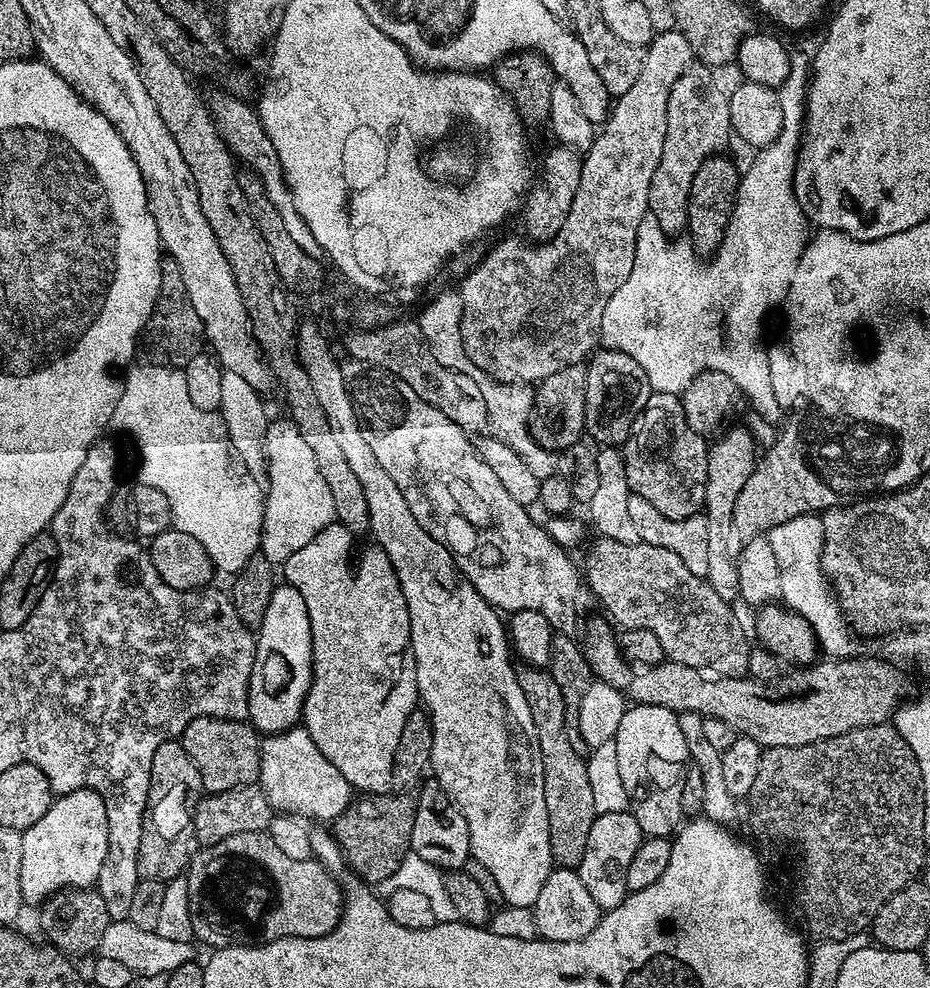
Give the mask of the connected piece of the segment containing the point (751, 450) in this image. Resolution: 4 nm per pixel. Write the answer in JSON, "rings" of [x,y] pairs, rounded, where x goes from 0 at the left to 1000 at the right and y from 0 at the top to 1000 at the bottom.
{"rings":[[[787,433],[784,437],[777,437],[775,436],[765,446],[761,455],[759,504],[755,520],[761,525],[761,535],[763,536],[763,573],[759,586],[763,593],[768,593],[772,605],[787,609],[795,604],[796,594],[794,593],[791,569],[785,562],[783,553],[785,524],[789,524],[789,508],[794,508],[794,500],[798,500],[798,492],[802,492],[802,484],[806,484],[806,480],[811,480],[815,453],[813,457],[813,445],[800,433]]]}

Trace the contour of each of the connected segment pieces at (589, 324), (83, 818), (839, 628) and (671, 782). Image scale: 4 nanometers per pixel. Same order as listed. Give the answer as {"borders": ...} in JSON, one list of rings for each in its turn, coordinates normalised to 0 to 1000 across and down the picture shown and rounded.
{"borders":[[[[728,30],[722,32],[706,32],[702,35],[701,44],[696,46],[690,72],[682,82],[682,87],[673,91],[673,95],[661,98],[657,106],[653,121],[642,133],[641,142],[632,153],[627,155],[628,167],[626,168],[626,180],[622,184],[622,196],[617,196],[617,209],[613,209],[613,217],[609,217],[609,226],[604,233],[596,237],[594,243],[584,245],[565,245],[559,243],[542,243],[533,247],[516,263],[513,271],[503,275],[503,280],[492,288],[495,298],[495,337],[497,338],[497,350],[501,354],[506,371],[518,372],[526,382],[532,383],[537,388],[552,391],[572,391],[577,387],[591,383],[591,379],[600,379],[600,374],[609,374],[609,370],[628,368],[633,363],[634,357],[642,351],[645,327],[647,326],[647,314],[652,306],[673,285],[677,279],[677,273],[684,260],[684,242],[686,241],[686,229],[690,221],[698,218],[697,201],[699,200],[699,184],[703,180],[703,172],[710,163],[712,156],[712,144],[716,144],[716,103],[720,103],[720,91],[725,91],[725,83],[746,64],[746,58],[741,43],[733,33]]],[[[95,798],[70,802],[23,846],[23,900],[29,916],[42,916],[68,899],[100,898],[117,859],[117,830],[112,809]]],[[[870,520],[860,522],[860,534],[856,534],[856,522],[849,524],[845,528],[841,528],[837,532],[826,535],[824,539],[826,551],[832,553],[832,566],[837,569],[837,581],[839,582],[839,603],[842,610],[852,618],[857,619],[862,626],[867,626],[867,630],[871,630],[871,634],[877,643],[877,651],[881,659],[890,666],[912,666],[917,663],[916,660],[920,656],[918,641],[908,622],[903,618],[903,610],[899,608],[899,604],[895,598],[895,592],[890,590],[890,586],[886,584],[882,577],[882,558],[884,557],[884,549],[886,548],[886,528],[881,521]]],[[[681,712],[672,716],[669,723],[669,735],[665,735],[662,744],[665,757],[665,780],[675,805],[675,817],[682,828],[686,828],[686,836],[690,836],[694,847],[722,847],[732,837],[733,827],[733,791],[738,787],[738,779],[742,776],[738,747],[729,736],[729,724],[716,715],[699,715]]]]}

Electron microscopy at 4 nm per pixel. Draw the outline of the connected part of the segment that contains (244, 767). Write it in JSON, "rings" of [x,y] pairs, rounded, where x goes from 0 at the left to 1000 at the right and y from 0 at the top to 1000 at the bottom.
{"rings":[[[218,725],[202,732],[191,748],[200,763],[204,763],[209,775],[213,775],[220,803],[242,802],[278,790],[282,745],[270,732]]]}

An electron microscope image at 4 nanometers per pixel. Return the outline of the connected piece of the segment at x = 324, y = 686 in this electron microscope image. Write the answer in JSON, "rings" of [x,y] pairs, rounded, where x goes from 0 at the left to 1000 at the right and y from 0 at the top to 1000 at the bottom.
{"rings":[[[359,528],[351,532],[325,557],[316,557],[312,565],[303,572],[303,583],[309,590],[325,601],[325,609],[329,609],[329,617],[333,621],[333,642],[335,643],[335,693],[327,707],[327,720],[325,722],[325,736],[333,743],[342,758],[363,777],[372,790],[378,794],[380,799],[391,801],[391,804],[417,804],[423,801],[422,780],[424,779],[424,759],[428,759],[428,747],[432,744],[432,735],[437,735],[437,727],[448,720],[449,701],[447,698],[447,675],[445,674],[445,662],[441,654],[441,621],[437,613],[437,605],[432,601],[432,593],[424,581],[424,573],[419,565],[406,553],[399,553],[383,568],[378,568],[378,547],[381,539],[372,532]]]}

